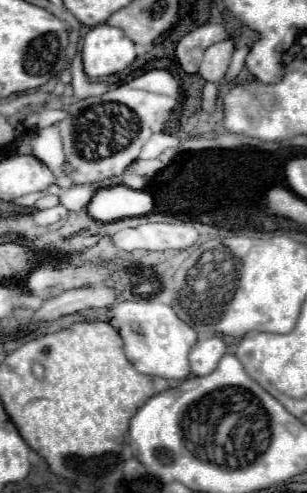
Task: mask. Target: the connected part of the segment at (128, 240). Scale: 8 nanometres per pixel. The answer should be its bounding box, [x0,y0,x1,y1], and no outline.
[113,223,199,251]

